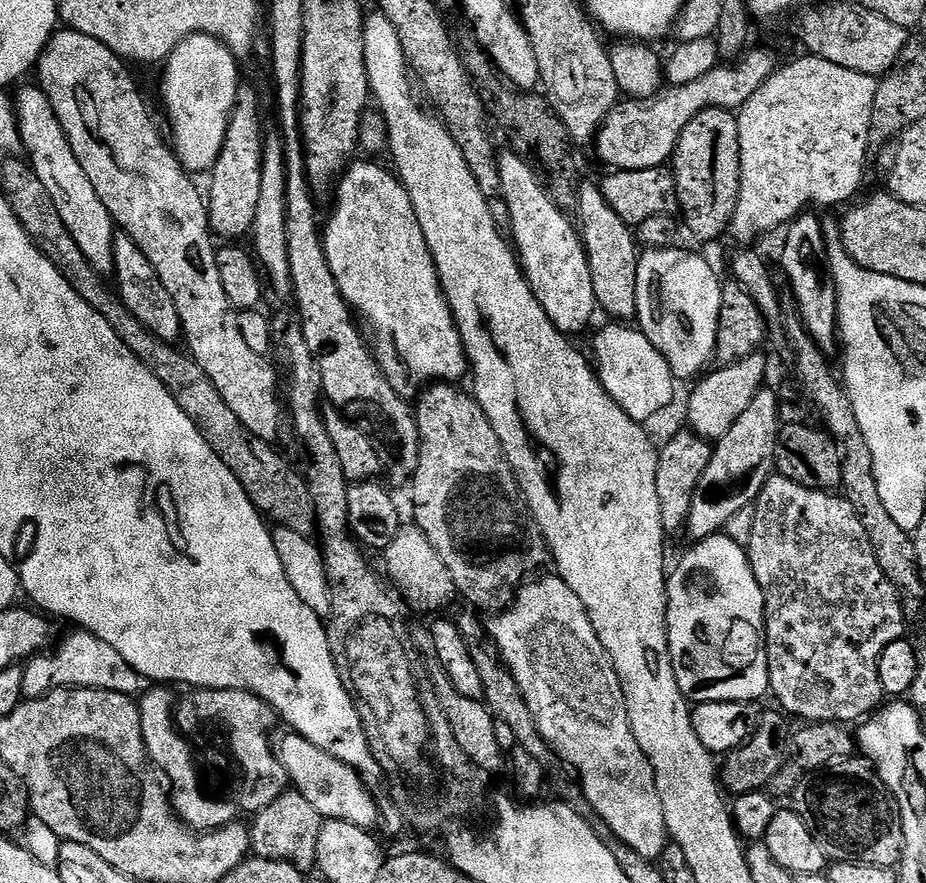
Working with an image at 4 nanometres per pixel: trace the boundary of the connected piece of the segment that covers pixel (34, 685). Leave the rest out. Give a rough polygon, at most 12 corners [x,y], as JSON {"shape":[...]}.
{"shape":[[83,630],[23,665],[25,697],[97,688],[133,698],[141,676]]}

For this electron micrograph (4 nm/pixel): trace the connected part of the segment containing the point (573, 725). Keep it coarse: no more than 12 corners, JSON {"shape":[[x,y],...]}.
{"shape":[[551,574],[487,625],[611,835],[669,843],[624,688]]}

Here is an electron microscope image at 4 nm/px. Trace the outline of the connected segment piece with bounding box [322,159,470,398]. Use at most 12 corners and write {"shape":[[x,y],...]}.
{"shape":[[359,160],[322,228],[397,392],[468,355],[414,202]]}

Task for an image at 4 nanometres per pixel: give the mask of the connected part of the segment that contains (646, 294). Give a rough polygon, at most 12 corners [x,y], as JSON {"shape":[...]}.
{"shape":[[641,251],[638,328],[680,382],[713,363],[722,279]]}

